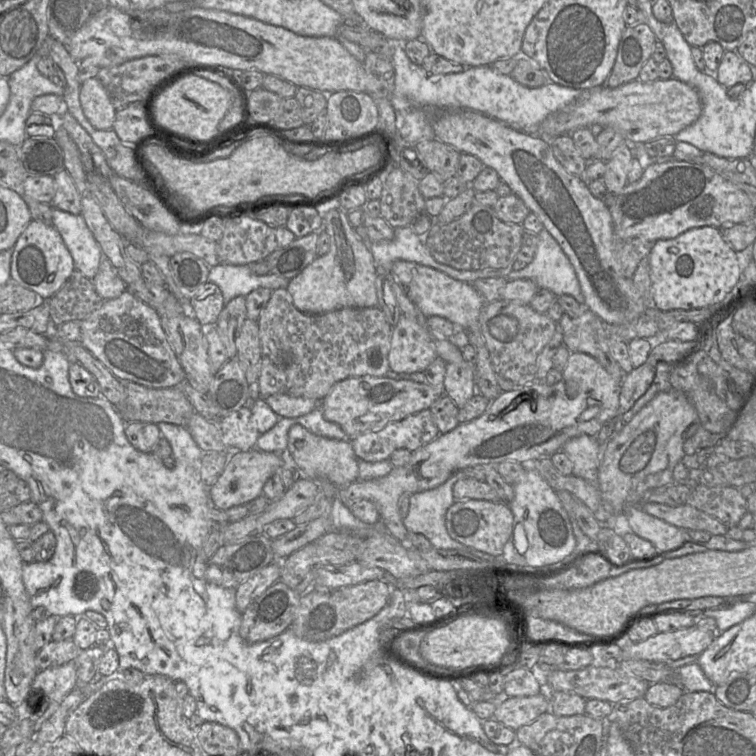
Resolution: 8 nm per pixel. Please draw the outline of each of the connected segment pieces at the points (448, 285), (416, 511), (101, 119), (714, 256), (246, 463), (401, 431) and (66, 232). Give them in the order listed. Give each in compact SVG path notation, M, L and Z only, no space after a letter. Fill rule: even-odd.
M396 260L391 266L391 274L403 287L407 297L426 317L444 317L457 328L467 328L474 323L478 323L480 311L485 301L472 286L472 283L453 279L429 266L405 260Z
M457 471L443 484L430 490L424 490L422 492L413 493L409 500L409 509L405 516L403 523L409 532L424 535L432 544L435 549L454 549L460 551L469 551L473 555L486 560L493 560L496 556L478 551L474 548L470 548L450 537L445 525L445 515L448 508L455 502L453 497L454 484L465 478L463 471Z
M89 78L82 83L79 99L84 115L93 127L98 130L112 129L117 110L98 78Z
M712 226L692 228L675 238L656 241L650 254L648 255L647 260L649 264L649 275L651 280L650 305L661 311L692 310L718 304L738 284L741 276L741 269L738 262L737 252L724 240L721 229Z
M258 449L249 451L228 451L228 462L217 482L208 489L210 503L213 507L226 511L243 506L262 495L265 483L282 466L281 453L263 452Z
M424 409L380 430L364 432L351 443L359 460L378 462L388 460L397 449L414 451L439 434L432 412Z
M52 207L52 221L73 258L75 269L92 279L103 252L84 218Z

